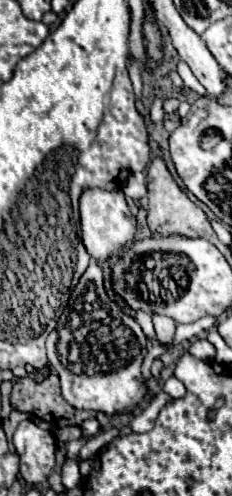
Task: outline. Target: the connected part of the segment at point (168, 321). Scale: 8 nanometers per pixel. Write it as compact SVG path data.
M153 315L152 320L154 328L156 328L158 342L170 344L170 342L174 340L174 330L176 330L176 324L172 322L172 318L166 318L166 316L162 315Z

